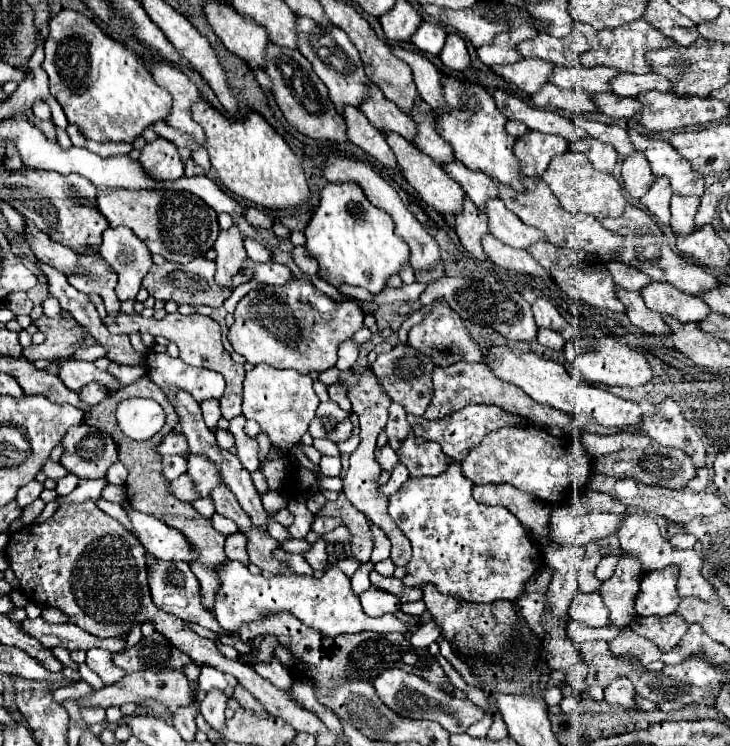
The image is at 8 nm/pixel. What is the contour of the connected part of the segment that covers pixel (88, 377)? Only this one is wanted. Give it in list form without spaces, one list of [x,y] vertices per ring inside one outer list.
[[[65,360],[65,362],[61,364],[59,378],[63,380],[63,384],[65,384],[69,390],[75,390],[75,392],[79,392],[83,386],[87,386],[87,384],[91,384],[91,382],[101,384],[101,386],[103,386],[105,390],[109,390],[109,392],[117,392],[117,390],[119,390],[119,380],[117,380],[113,374],[99,370],[93,362]]]

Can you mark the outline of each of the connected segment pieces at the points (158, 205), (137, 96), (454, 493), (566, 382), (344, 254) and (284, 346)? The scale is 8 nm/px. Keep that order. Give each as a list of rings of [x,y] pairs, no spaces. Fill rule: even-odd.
[[[105,188],[97,192],[97,210],[107,218],[109,226],[131,228],[151,250],[165,260],[187,264],[197,256],[205,256],[219,234],[217,212],[201,198],[181,190],[129,190]]]
[[[63,10],[49,22],[49,38],[45,40],[45,60],[43,70],[49,74],[51,94],[61,104],[69,124],[75,124],[79,132],[95,142],[133,142],[141,136],[141,132],[155,122],[165,122],[171,112],[171,96],[165,88],[161,88],[151,72],[145,68],[143,60],[123,48],[119,42],[109,38],[95,22],[75,10]]]
[[[451,464],[447,472],[439,476],[409,478],[401,490],[389,496],[389,516],[399,530],[409,538],[413,556],[407,564],[409,574],[403,578],[407,586],[433,584],[441,594],[455,596],[467,602],[495,602],[495,600],[517,600],[525,592],[529,578],[543,566],[543,554],[531,544],[521,522],[505,508],[483,506],[471,496],[473,482],[461,474],[459,464]]]
[[[495,346],[489,350],[489,356],[493,360],[489,360],[489,366],[491,370],[495,372],[495,376],[499,376],[501,380],[507,380],[507,382],[513,382],[517,384],[521,390],[525,390],[535,402],[539,404],[547,404],[547,406],[553,406],[561,412],[567,412],[567,414],[587,414],[591,416],[599,426],[607,426],[607,428],[631,428],[631,434],[637,434],[635,426],[643,420],[643,414],[641,414],[641,408],[639,404],[635,402],[627,402],[607,390],[601,390],[597,386],[591,386],[589,382],[585,380],[577,380],[577,378],[571,378],[571,374],[567,372],[565,366],[553,362],[553,360],[545,360],[545,358],[539,358],[531,352],[527,354],[519,354],[507,346]]]
[[[327,184],[321,202],[305,228],[305,250],[317,260],[321,280],[339,288],[343,282],[359,286],[371,294],[381,294],[387,280],[409,262],[409,246],[395,236],[393,220],[387,212],[373,206],[355,184]]]
[[[293,278],[289,284],[283,286],[263,286],[257,290],[251,290],[247,296],[243,296],[233,312],[235,322],[229,328],[229,342],[237,354],[241,354],[249,364],[267,362],[275,368],[293,368],[301,374],[311,372],[325,372],[335,366],[337,362],[337,348],[343,340],[353,336],[359,328],[363,328],[363,310],[355,302],[335,302],[327,294],[319,292],[307,278]]]

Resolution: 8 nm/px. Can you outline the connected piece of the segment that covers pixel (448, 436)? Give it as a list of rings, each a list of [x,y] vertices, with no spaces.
[[[475,404],[475,406],[465,406],[463,410],[457,410],[457,412],[445,416],[441,420],[435,420],[435,422],[433,420],[425,420],[423,416],[407,414],[407,422],[411,424],[411,430],[415,432],[415,436],[421,436],[421,438],[425,438],[429,442],[437,442],[447,456],[451,456],[455,460],[463,460],[467,456],[467,452],[471,448],[475,448],[489,430],[505,428],[505,426],[521,426],[521,424],[525,424],[525,418],[509,414],[509,412],[503,412],[497,406]]]

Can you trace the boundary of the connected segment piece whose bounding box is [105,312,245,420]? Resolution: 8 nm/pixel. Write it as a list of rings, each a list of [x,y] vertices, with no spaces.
[[[179,312],[175,314],[167,314],[163,320],[155,320],[155,318],[143,318],[141,314],[135,314],[135,316],[129,316],[129,314],[111,314],[105,318],[105,326],[109,326],[109,332],[111,334],[153,334],[153,336],[165,336],[169,342],[177,344],[179,348],[179,358],[187,364],[201,364],[203,368],[211,368],[211,370],[217,370],[223,374],[225,382],[227,382],[227,388],[225,388],[225,394],[221,396],[221,414],[223,418],[231,420],[235,416],[241,414],[241,384],[243,384],[243,378],[245,378],[245,370],[241,364],[233,362],[231,360],[231,354],[223,348],[221,344],[221,328],[215,320],[207,318],[207,316],[199,316],[199,314],[191,314],[191,316],[183,316]]]

